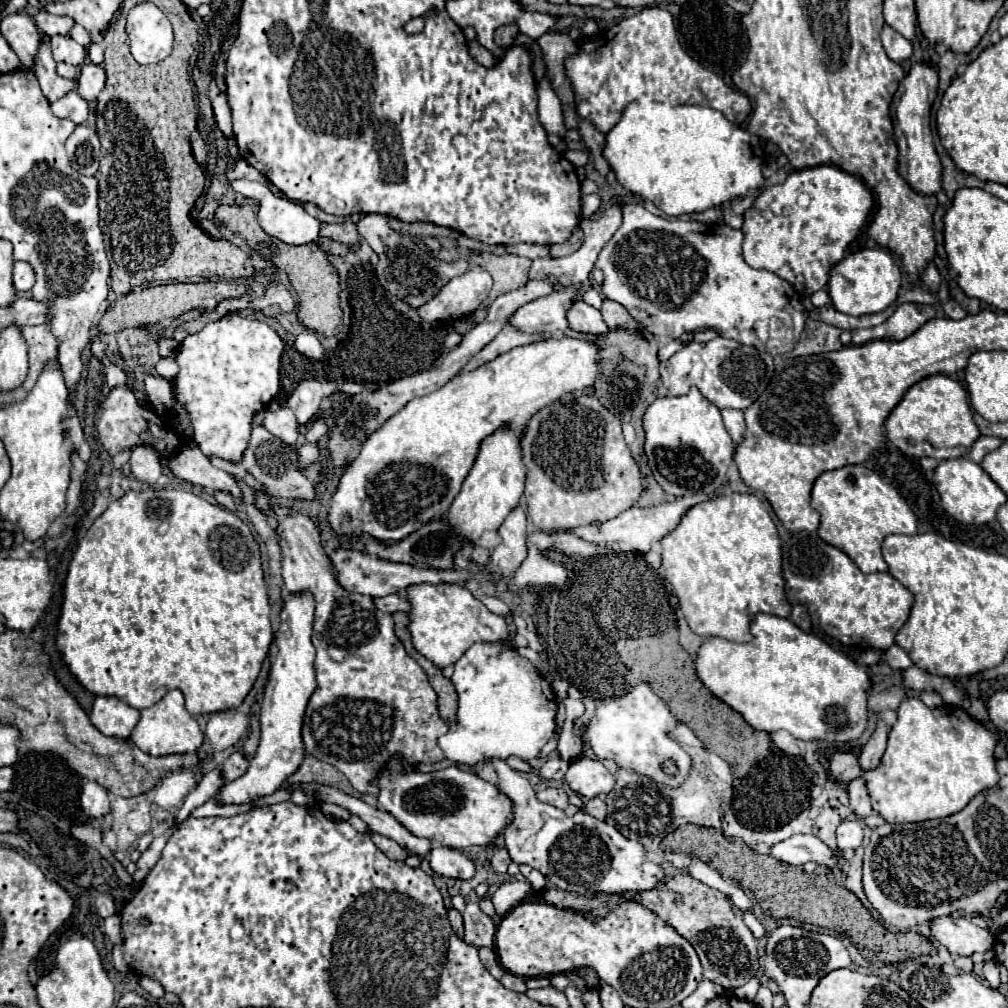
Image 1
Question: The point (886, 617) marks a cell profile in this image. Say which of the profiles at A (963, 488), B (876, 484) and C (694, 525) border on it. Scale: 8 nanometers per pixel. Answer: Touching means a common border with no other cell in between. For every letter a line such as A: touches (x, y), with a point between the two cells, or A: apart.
A: apart
B: touches (848, 556)
C: touches (783, 575)

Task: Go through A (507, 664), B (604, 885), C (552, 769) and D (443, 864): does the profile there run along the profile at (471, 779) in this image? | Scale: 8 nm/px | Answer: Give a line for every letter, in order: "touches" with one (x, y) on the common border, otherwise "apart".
A: touches (464, 767)
B: touches (512, 811)
C: apart
D: touches (454, 847)

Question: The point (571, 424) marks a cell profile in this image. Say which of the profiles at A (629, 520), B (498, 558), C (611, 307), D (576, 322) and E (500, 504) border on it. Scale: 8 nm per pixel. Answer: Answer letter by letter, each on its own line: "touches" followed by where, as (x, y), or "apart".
A: touches (603, 521)
B: touches (526, 513)
C: apart
D: apart
E: touches (523, 463)

